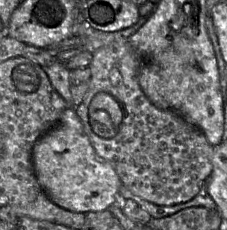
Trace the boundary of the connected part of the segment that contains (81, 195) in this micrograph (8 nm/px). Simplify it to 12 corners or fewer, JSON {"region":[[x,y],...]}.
{"region":[[75,107],[33,146],[36,178],[58,206],[87,214],[122,182]]}

